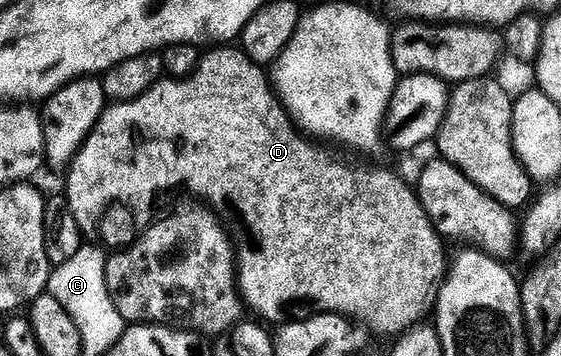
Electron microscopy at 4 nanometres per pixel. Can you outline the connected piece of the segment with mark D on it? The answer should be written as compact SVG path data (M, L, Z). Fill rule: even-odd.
M221 45L202 54L199 66L190 77L180 81L170 77L162 78L160 83L155 84L147 93L143 93L143 97L130 103L106 106L101 120L97 122L97 128L87 137L81 152L74 157L68 168L67 198L82 232L86 236L98 235L102 239L100 242L109 249L124 249L131 246L136 239L140 239L154 218L153 199L159 198L164 191L169 191L180 183L186 183L197 195L214 195L217 199L226 199L241 214L241 219L245 222L250 237L253 238L253 248L240 252L239 255L239 290L244 296L244 302L251 303L262 315L260 316L262 320L270 319L271 322L280 324L286 318L285 311L291 310L292 307L310 307L308 309L310 312L341 315L362 328L370 327L377 335L400 337L418 326L424 320L421 318L436 308L437 295L447 274L446 244L433 228L433 222L423 209L416 190L412 186L408 187L399 176L392 175L389 171L352 171L339 160L332 159L327 152L320 151L316 145L318 146L316 142L306 138L289 118L289 112L271 86L266 68L251 57L247 57L245 52L236 46Z

